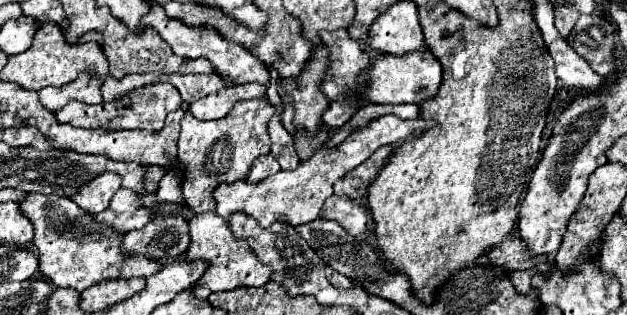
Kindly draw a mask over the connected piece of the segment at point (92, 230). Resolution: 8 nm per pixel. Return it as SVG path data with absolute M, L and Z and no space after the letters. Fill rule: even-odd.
M30 193L20 203L22 213L34 225L34 245L38 247L40 271L56 285L84 291L104 279L132 279L150 277L160 265L146 257L126 257L118 251L122 235L110 231L102 223L94 223L92 215L82 211L72 199L60 195L34 195Z

